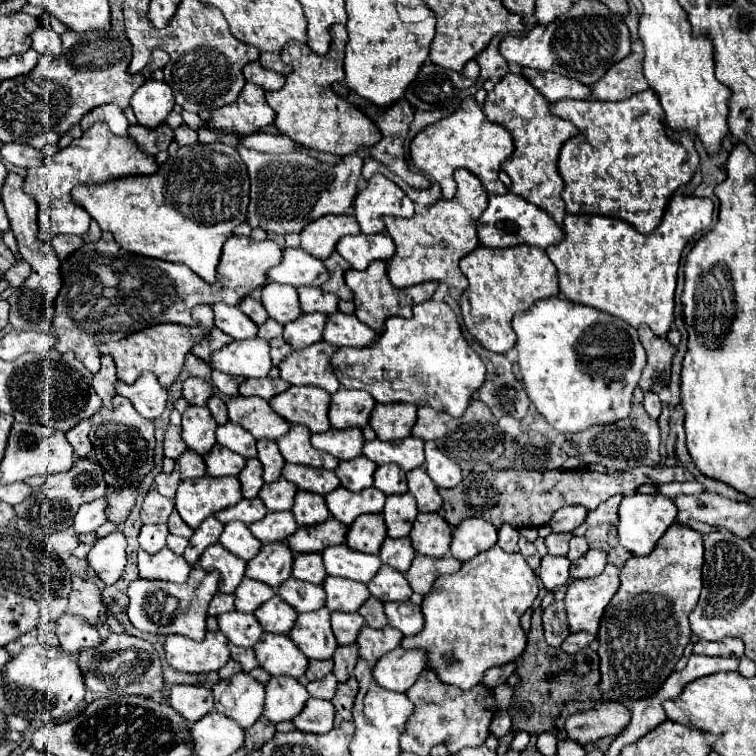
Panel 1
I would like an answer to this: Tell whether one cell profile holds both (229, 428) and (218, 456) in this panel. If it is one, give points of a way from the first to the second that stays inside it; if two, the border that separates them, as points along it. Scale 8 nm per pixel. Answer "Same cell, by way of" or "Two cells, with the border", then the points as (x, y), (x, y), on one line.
Two cells, with the border (216, 443), (224, 445), (227, 449), (231, 449), (231, 451), (239, 453), (240, 456), (247, 459)

